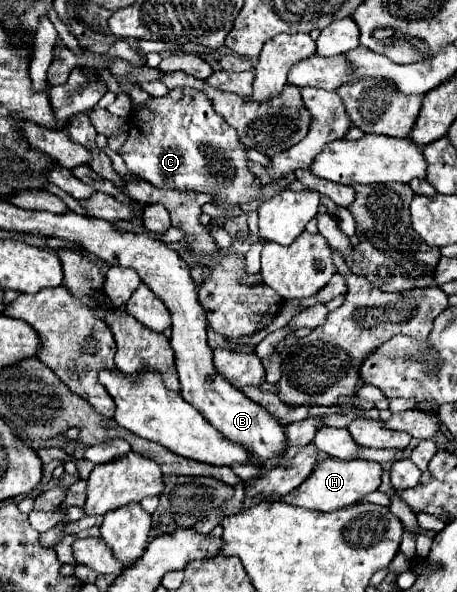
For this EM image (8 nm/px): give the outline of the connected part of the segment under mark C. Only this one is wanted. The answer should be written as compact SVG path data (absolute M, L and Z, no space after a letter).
M190 87L172 89L168 95L152 99L150 109L154 111L150 121L130 117L128 141L120 149L126 167L134 175L162 189L208 193L216 203L242 205L264 195L246 167L248 157L236 129L212 109L204 93Z

